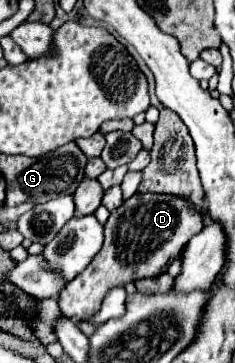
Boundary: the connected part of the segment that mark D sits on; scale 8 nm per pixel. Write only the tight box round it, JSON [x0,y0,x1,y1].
[59,194,203,318]

